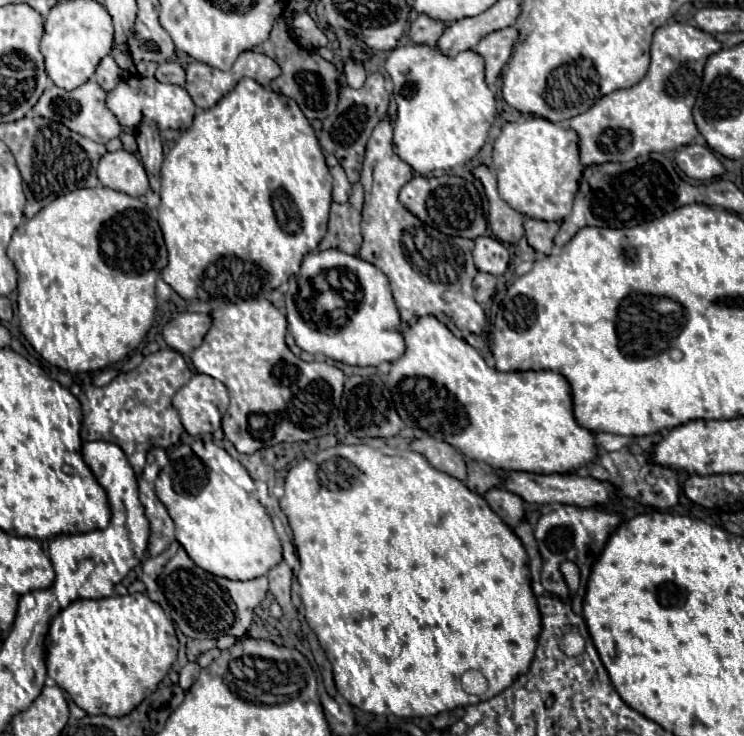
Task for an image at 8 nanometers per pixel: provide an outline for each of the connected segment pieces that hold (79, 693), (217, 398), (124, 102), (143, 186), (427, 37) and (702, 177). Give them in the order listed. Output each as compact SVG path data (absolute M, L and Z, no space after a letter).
M133 593L105 599L79 599L59 611L45 637L45 663L47 675L67 691L83 711L89 715L123 717L157 689L177 659L177 649L179 641L171 619L147 595Z
M195 373L191 381L173 397L173 407L177 409L189 435L217 431L228 406L229 396L225 385L201 373Z
M141 77L123 79L115 89L111 89L111 93L107 93L105 105L117 117L121 127L137 127L141 121L147 121L155 125L159 131L165 131L165 129L185 131L191 127L191 121L195 115L193 99L183 87L159 83L157 79L149 81Z
M123 149L115 153L105 153L97 167L99 181L115 191L127 193L131 197L141 197L149 189L147 173L141 161Z
M419 15L409 25L409 39L417 45L435 45L439 35L443 33L443 29L445 29L445 23Z
M699 143L681 147L675 153L675 163L691 179L699 179L699 181L711 181L723 175L725 171L721 161L715 157L715 153L707 145L699 145Z

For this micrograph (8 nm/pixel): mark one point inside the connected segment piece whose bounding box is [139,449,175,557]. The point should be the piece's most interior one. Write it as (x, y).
(162, 534)

